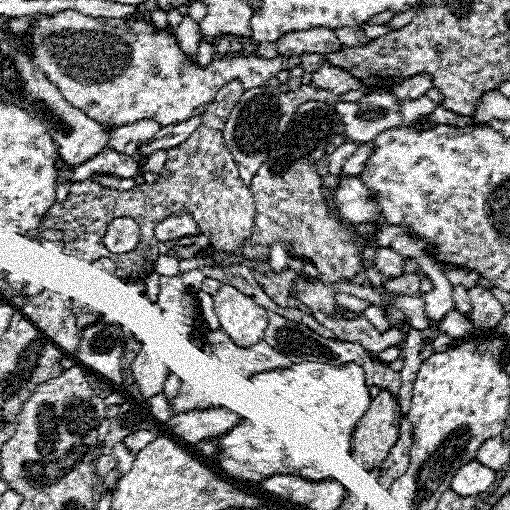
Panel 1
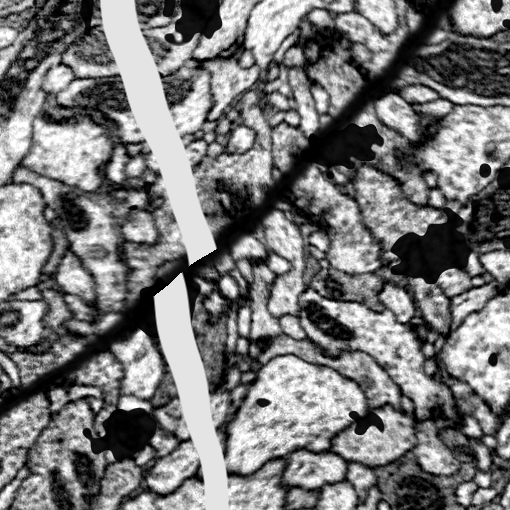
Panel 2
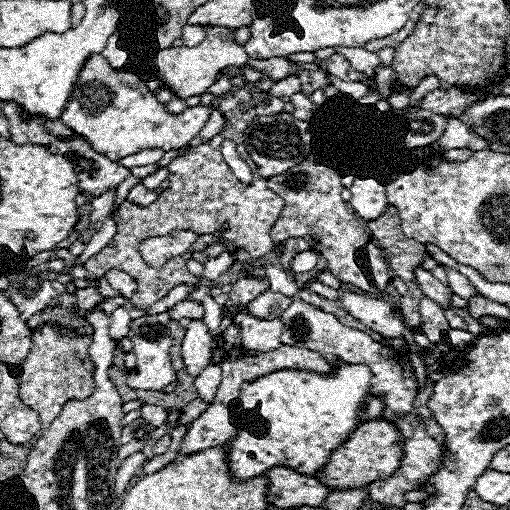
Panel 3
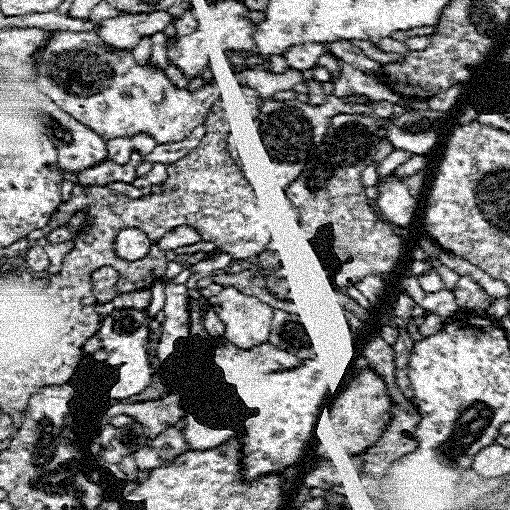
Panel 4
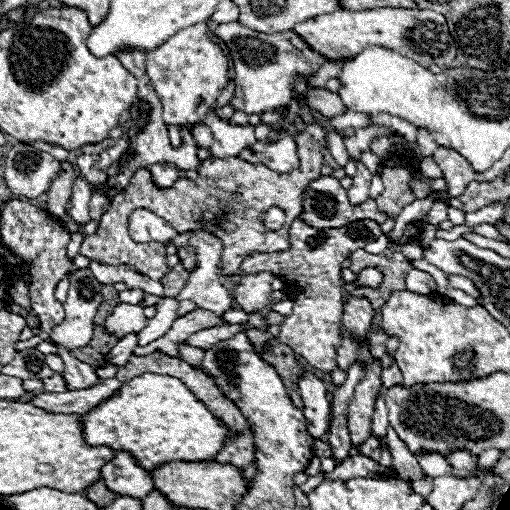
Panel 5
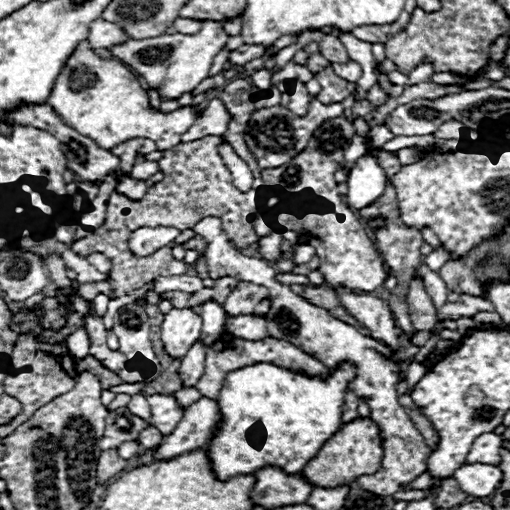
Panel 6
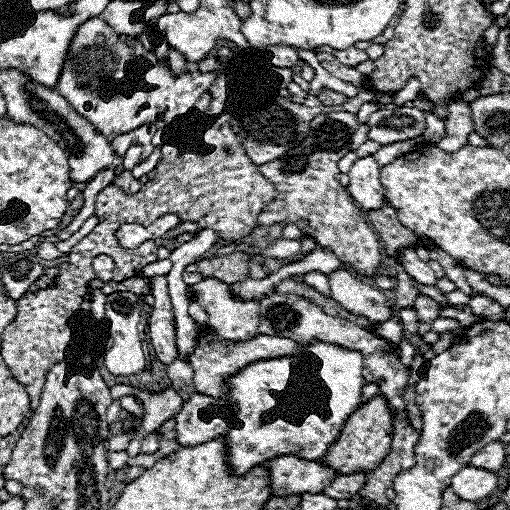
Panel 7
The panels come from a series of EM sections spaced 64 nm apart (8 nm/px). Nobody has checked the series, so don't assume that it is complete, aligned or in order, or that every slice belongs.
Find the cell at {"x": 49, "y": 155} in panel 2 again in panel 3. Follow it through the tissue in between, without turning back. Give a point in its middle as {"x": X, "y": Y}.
{"x": 112, "y": 108}

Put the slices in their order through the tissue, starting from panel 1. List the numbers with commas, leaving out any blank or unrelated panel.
1, 4, 7, 3, 6, 5, 2

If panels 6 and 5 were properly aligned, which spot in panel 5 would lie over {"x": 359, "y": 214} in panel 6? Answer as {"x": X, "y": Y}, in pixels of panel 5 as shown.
{"x": 346, "y": 294}

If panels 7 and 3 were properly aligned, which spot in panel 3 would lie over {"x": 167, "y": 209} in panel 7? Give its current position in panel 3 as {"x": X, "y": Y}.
{"x": 187, "y": 221}

